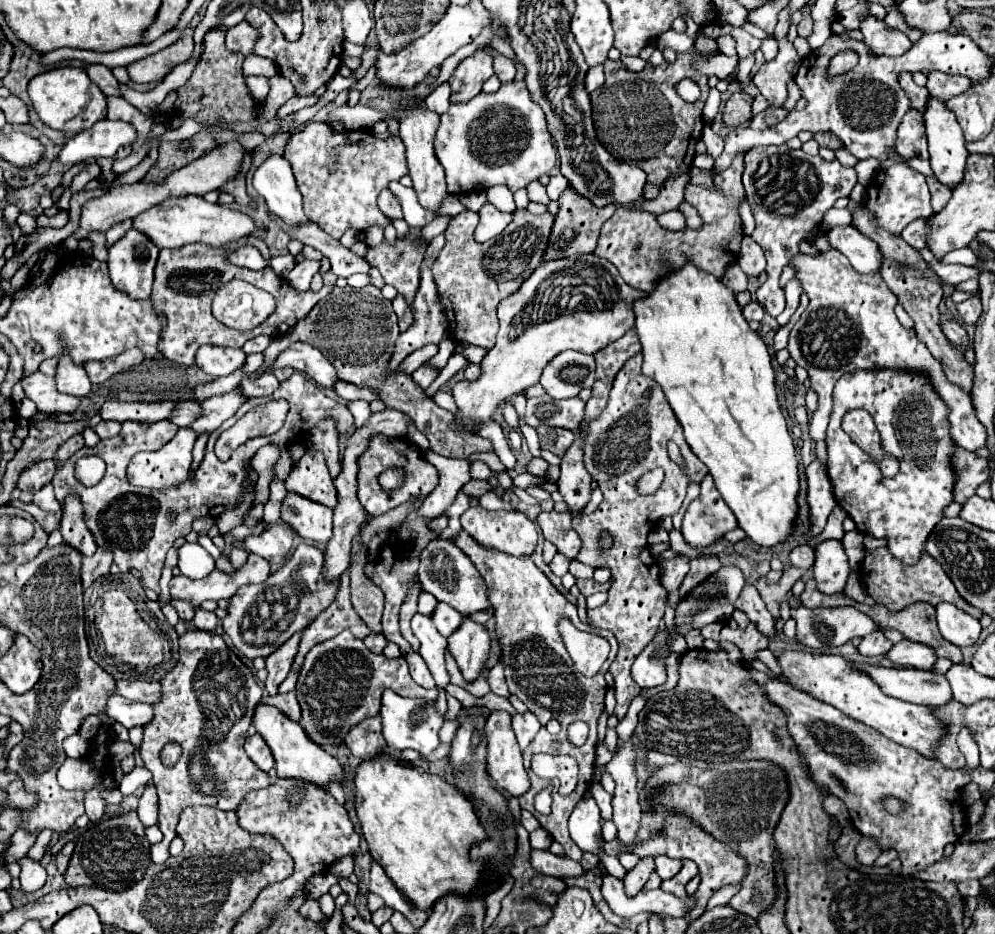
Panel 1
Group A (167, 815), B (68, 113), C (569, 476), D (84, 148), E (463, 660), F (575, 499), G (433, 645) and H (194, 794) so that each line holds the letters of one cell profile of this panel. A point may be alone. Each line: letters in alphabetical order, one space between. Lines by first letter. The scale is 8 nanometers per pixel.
A H
B
C F
D
E
G

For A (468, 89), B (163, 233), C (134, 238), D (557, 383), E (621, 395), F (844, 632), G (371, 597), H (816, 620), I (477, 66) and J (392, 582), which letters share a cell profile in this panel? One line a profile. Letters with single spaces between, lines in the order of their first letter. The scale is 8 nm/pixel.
A I
B
C
D
E
F H
G
J

